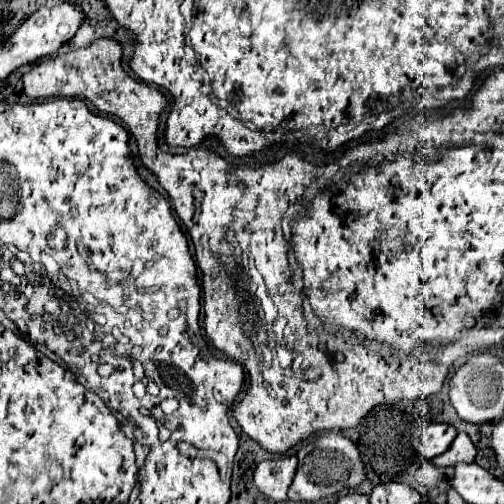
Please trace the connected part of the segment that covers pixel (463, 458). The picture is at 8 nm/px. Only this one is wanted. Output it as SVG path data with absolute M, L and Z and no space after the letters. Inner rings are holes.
M459 432L457 438L453 440L453 444L449 446L449 450L445 454L439 454L437 458L433 458L431 462L435 466L441 466L441 468L449 468L449 466L455 466L459 462L473 462L475 460L475 454L477 454L477 448L473 446L473 442L469 440L469 436L465 432Z

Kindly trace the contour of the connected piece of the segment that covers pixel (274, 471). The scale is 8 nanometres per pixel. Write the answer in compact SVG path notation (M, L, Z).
M293 454L263 460L253 470L253 482L267 498L281 502L287 500L287 490L291 486L295 470L297 470L297 458Z

